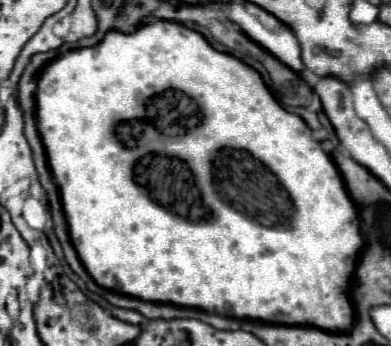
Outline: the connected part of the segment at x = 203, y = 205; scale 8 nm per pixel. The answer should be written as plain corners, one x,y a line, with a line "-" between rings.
157,19
139,25
133,33
111,29
101,43
93,47
71,49
63,57
49,61
37,77
35,107
37,129
45,145
53,181
59,187
71,243
75,245
81,263
97,285
115,293
139,297
143,301
197,307
225,317
257,319
277,325
319,325
319,329
351,329
351,301
347,297
347,291
355,271
357,253
363,249
355,205
351,205
351,197
347,197
347,187
339,177
339,169
323,151
323,147
311,137
311,129
299,115
285,111
273,99
255,69
233,55
215,51
201,33
177,21

